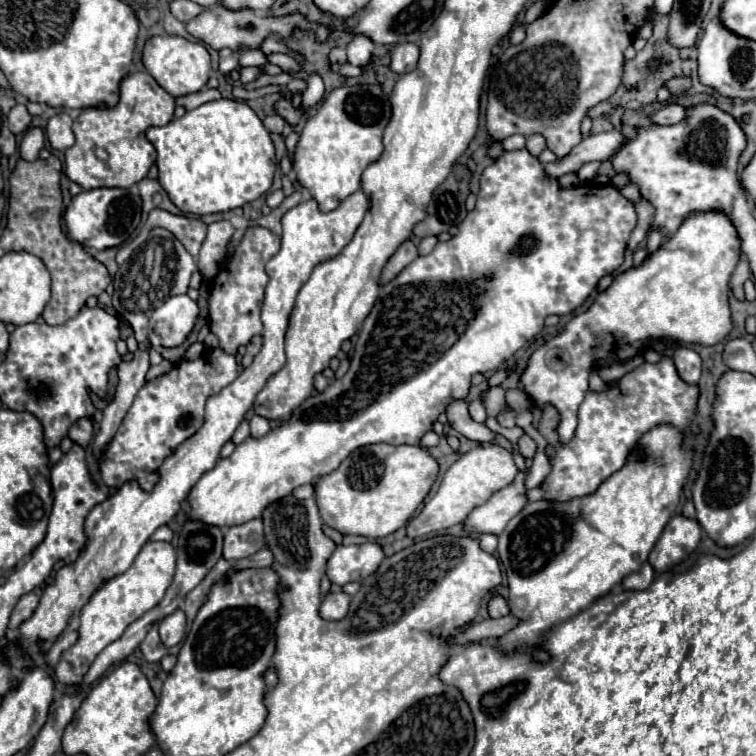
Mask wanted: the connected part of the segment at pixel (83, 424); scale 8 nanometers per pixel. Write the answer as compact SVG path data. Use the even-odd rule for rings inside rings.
M81 418L79 422L75 422L69 430L69 438L81 446L87 446L93 438L93 424L89 418Z

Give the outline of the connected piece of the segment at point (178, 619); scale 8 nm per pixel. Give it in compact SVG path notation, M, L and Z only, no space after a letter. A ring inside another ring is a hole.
M175 610L175 614L161 620L159 634L161 634L161 640L167 648L179 644L185 636L185 614L183 614L183 610Z

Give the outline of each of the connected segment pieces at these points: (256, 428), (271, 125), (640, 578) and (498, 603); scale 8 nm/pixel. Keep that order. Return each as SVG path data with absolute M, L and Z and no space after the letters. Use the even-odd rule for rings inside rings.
M253 416L251 420L249 420L249 426L251 426L251 436L263 436L263 434L267 434L269 432L269 420L267 418L263 418L263 416Z
M279 114L267 116L267 118L263 120L263 124L265 124L265 128L267 128L269 132L277 132L277 134L283 134L283 130L285 130L285 126L287 126L287 122L285 122L283 118L279 118Z
M645 562L641 566L641 570L629 574L625 580L623 580L623 588L625 590L645 590L647 586L651 586L651 582L655 580L655 570L649 562Z
M493 594L487 602L487 610L489 610L489 616L491 618L499 618L499 616L507 616L509 614L509 606L507 606L507 600L499 594Z

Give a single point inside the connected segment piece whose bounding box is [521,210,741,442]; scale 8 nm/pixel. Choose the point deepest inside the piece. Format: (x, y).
(680, 292)

